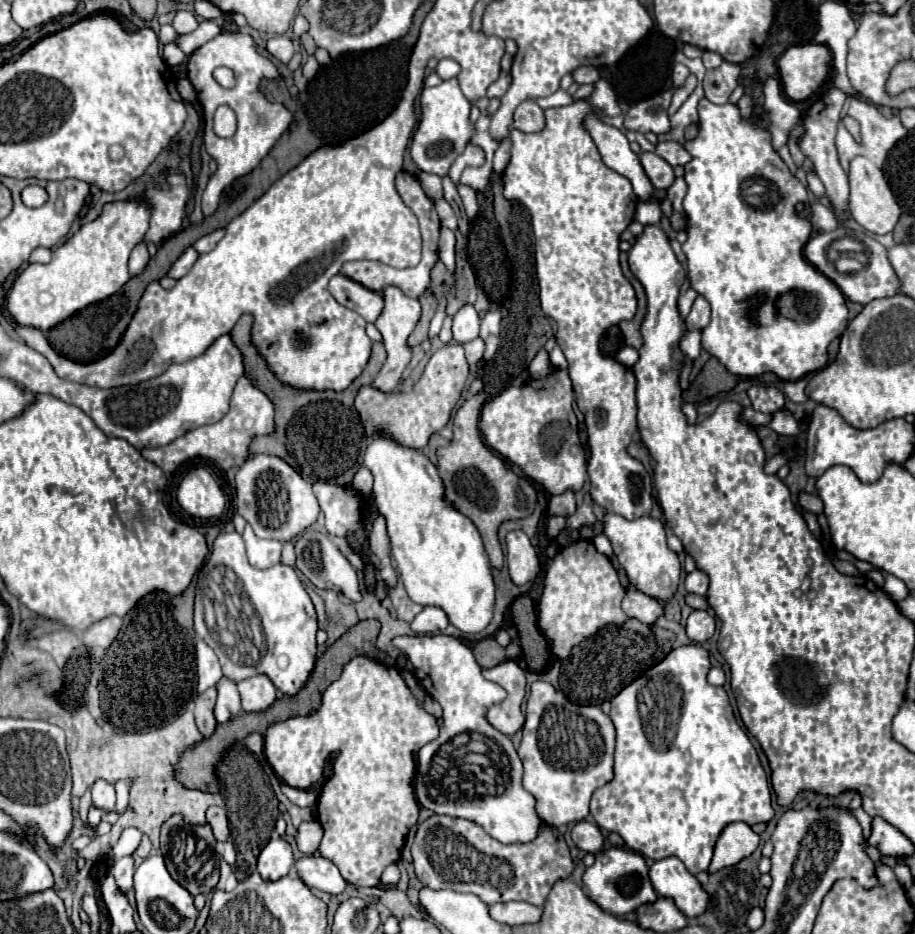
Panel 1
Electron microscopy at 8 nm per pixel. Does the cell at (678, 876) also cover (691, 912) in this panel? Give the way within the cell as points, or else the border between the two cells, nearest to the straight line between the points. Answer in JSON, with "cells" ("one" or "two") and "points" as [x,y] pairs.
{"cells":"one","points":[[688,894]]}

